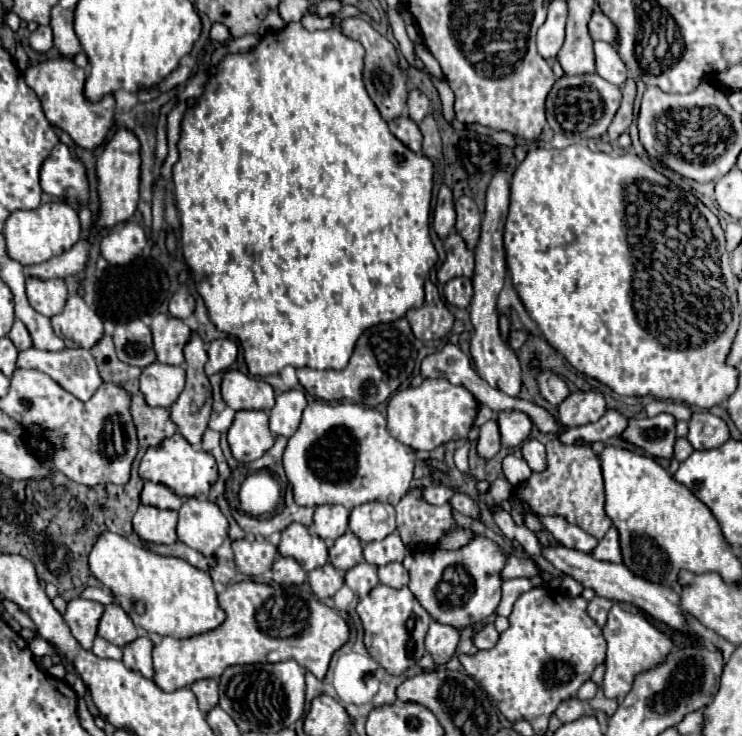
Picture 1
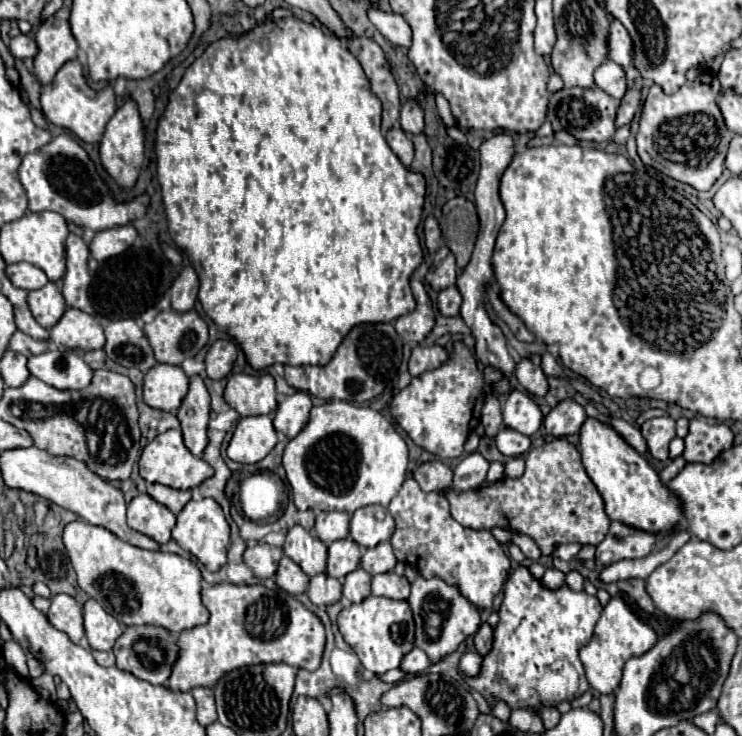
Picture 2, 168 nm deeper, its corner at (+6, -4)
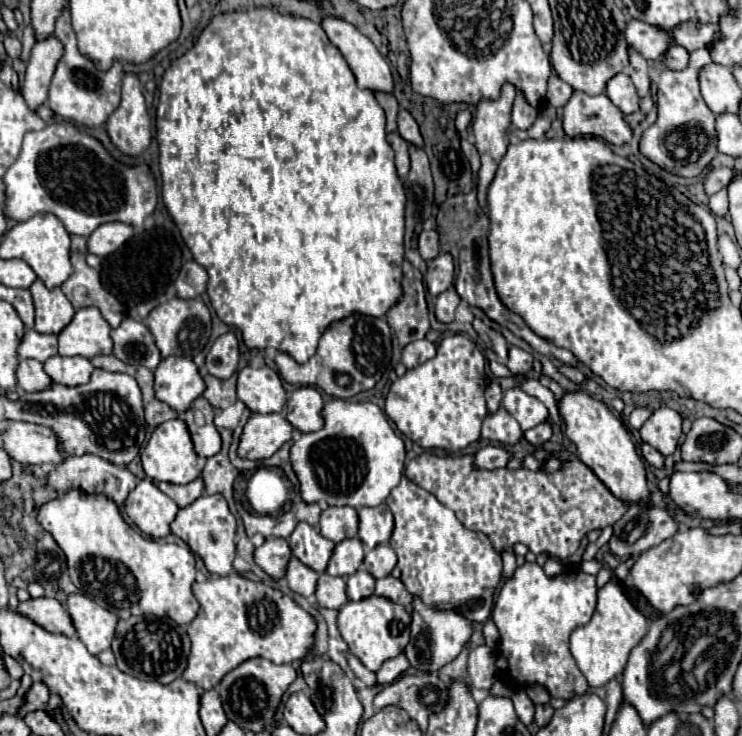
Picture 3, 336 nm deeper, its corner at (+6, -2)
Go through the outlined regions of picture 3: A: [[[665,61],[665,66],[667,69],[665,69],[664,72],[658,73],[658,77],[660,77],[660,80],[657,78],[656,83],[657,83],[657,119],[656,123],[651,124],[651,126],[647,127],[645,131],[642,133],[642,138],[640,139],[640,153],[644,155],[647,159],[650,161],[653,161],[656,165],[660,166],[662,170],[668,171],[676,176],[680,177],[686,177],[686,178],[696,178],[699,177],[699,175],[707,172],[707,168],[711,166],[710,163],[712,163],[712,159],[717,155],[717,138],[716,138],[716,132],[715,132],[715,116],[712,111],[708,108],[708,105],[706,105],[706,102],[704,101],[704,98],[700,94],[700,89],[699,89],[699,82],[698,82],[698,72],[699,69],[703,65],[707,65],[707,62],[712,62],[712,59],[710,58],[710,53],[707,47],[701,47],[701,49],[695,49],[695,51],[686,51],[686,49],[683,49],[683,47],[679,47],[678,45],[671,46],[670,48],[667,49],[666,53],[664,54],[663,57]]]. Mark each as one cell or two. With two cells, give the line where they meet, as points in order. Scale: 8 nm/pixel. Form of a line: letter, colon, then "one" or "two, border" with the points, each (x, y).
A: two, border (689, 52), (683, 69), (667, 69)

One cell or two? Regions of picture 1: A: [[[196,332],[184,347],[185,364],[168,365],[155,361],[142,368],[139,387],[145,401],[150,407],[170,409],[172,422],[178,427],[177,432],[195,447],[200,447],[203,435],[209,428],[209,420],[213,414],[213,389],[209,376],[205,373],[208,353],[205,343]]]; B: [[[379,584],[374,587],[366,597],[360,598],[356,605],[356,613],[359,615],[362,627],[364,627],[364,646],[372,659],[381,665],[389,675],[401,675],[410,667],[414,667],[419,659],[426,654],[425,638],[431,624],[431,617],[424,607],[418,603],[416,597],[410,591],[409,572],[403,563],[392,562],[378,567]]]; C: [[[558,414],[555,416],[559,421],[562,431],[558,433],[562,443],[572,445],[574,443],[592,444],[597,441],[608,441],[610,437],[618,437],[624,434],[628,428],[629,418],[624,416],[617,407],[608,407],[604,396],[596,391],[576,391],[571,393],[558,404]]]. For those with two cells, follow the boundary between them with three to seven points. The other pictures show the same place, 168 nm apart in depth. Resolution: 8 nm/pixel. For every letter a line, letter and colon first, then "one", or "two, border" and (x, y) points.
A: two, border (184, 365), (184, 386), (179, 392), (177, 399), (168, 407)
B: two, border (379, 584), (387, 584), (394, 588), (407, 586)
C: two, border (607, 406), (605, 411), (592, 423), (582, 426), (565, 427), (563, 429)

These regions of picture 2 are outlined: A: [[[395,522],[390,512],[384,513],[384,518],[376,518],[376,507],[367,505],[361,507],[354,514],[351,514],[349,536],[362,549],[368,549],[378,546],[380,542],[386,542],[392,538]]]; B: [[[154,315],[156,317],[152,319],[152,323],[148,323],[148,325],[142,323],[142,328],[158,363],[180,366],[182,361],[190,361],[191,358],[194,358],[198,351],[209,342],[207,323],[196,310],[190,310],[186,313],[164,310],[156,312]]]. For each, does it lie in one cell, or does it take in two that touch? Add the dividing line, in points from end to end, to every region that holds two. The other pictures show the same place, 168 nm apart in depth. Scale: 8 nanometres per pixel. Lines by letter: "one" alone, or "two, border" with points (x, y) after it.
A: one
B: one

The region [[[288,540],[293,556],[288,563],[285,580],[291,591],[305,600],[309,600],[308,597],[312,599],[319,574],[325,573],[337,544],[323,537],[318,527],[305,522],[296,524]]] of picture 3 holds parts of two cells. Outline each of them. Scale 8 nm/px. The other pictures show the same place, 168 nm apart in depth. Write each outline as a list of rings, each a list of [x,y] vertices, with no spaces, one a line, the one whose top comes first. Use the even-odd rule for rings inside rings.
[[[305,522],[296,524],[288,540],[293,556],[318,574],[325,573],[337,545],[334,541],[323,537],[318,527]]]
[[[296,556],[290,559],[285,578],[291,591],[300,594],[305,600],[309,600],[308,597],[314,598],[319,574],[304,565]]]

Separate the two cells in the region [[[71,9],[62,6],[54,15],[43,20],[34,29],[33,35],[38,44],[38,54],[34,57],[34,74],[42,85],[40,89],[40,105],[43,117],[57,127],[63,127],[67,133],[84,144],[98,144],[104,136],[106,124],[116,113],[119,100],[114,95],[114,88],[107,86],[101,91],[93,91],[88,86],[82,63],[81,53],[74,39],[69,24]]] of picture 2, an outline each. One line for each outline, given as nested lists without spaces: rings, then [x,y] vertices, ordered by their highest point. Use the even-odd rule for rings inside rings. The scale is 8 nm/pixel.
[[[62,6],[33,31],[38,44],[33,72],[41,85],[50,83],[64,63],[81,57],[76,39],[71,33],[70,13],[71,9]]]
[[[74,59],[64,63],[50,83],[41,86],[40,110],[47,122],[63,127],[82,144],[93,145],[102,140],[106,124],[116,113],[119,100],[114,95],[112,86],[107,86],[101,91],[93,91],[85,80],[85,67],[83,63],[80,67],[80,62],[80,59]]]

